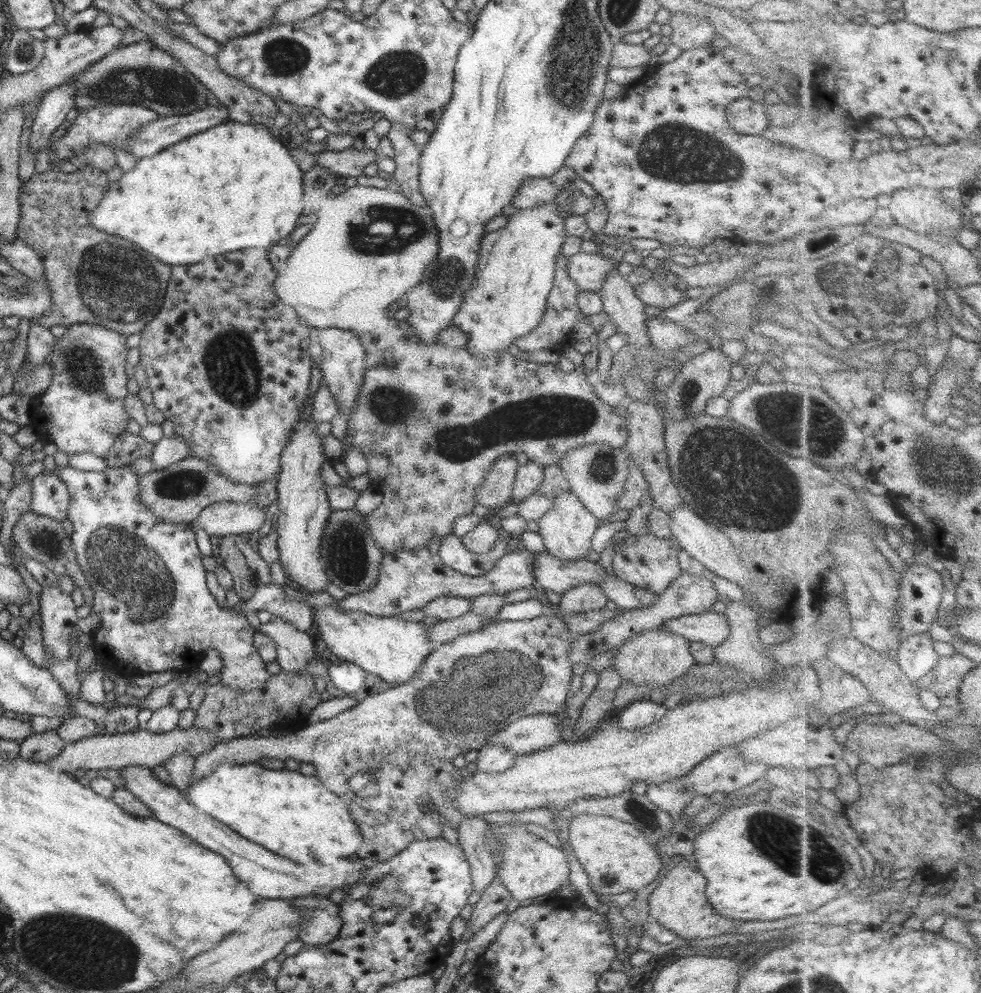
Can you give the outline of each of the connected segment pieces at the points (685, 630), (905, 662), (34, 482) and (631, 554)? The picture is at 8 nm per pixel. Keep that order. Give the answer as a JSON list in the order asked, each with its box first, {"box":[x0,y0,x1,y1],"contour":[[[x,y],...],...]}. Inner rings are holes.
[{"box":[662,611,730,647],"contour":[[[714,611],[668,620],[662,624],[662,627],[687,638],[690,643],[704,642],[713,647],[721,645],[730,634],[730,627],[725,615]]]},{"box":[900,632,941,682],"contour":[[[929,632],[904,640],[900,652],[900,664],[915,682],[938,667],[941,656],[935,651],[933,641]]]},{"box":[31,472,68,523],"contour":[[[42,472],[31,480],[31,513],[62,523],[67,519],[68,506],[67,484],[59,476]]]},{"box":[612,534,682,595],"contour":[[[654,534],[631,535],[626,540],[619,540],[612,556],[612,566],[615,575],[631,585],[639,586],[659,595],[670,583],[682,573],[680,554],[682,548],[673,537],[658,538]]]}]

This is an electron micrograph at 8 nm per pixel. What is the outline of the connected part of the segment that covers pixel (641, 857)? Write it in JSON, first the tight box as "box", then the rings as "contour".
{"box":[569,814,664,896],"contour":[[[581,814],[571,817],[569,842],[597,896],[644,890],[656,880],[664,862],[638,826],[610,816]]]}

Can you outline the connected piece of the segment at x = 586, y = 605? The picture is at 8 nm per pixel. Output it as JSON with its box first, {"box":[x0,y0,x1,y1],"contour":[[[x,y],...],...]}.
{"box":[559,582,608,613],"contour":[[[593,582],[582,583],[562,594],[559,607],[569,613],[588,612],[588,610],[605,608],[608,598],[601,587]]]}

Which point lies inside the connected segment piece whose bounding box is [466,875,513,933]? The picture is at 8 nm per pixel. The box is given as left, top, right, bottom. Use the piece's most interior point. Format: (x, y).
(495, 898)

